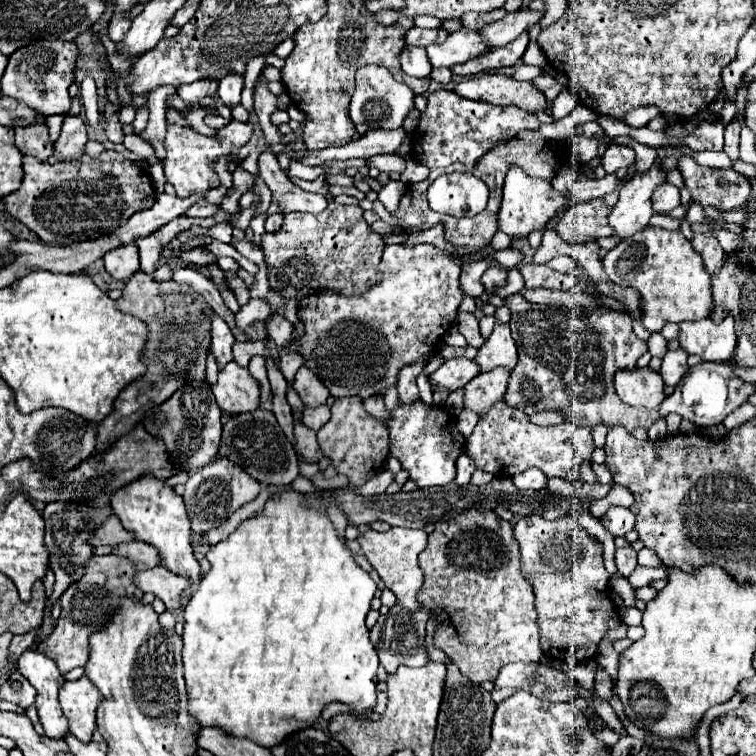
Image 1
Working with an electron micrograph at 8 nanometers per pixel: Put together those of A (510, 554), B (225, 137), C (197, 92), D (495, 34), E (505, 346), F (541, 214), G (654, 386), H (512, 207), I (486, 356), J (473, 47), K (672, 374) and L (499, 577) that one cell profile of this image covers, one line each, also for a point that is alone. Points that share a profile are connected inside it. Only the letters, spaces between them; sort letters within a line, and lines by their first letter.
A L
B
C
D
E I
F H
G
J
K

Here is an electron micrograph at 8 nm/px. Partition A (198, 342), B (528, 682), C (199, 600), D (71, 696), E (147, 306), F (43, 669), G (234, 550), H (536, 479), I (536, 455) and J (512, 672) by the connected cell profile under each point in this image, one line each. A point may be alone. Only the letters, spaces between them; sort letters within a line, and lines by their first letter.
A E
B J
C G
D
F
H
I

